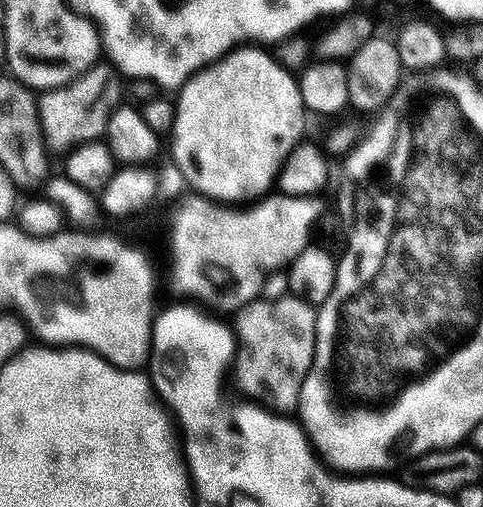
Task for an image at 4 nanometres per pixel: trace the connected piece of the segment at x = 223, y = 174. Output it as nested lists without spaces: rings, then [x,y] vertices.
[[[236,48],[230,54],[223,55],[217,62],[211,63],[205,69],[194,74],[178,91],[175,102],[175,127],[171,129],[169,141],[171,141],[171,154],[175,157],[175,166],[183,173],[183,178],[188,182],[194,193],[203,195],[220,204],[251,204],[264,197],[276,185],[279,170],[283,162],[293,152],[293,148],[304,137],[303,134],[303,101],[296,75],[292,71],[279,65],[268,51],[263,48]]]

